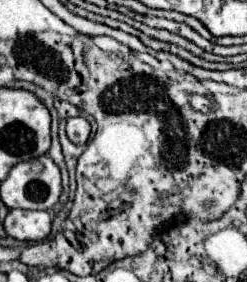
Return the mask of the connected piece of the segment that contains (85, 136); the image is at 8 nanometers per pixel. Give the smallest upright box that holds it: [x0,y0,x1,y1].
[67,116,91,146]

